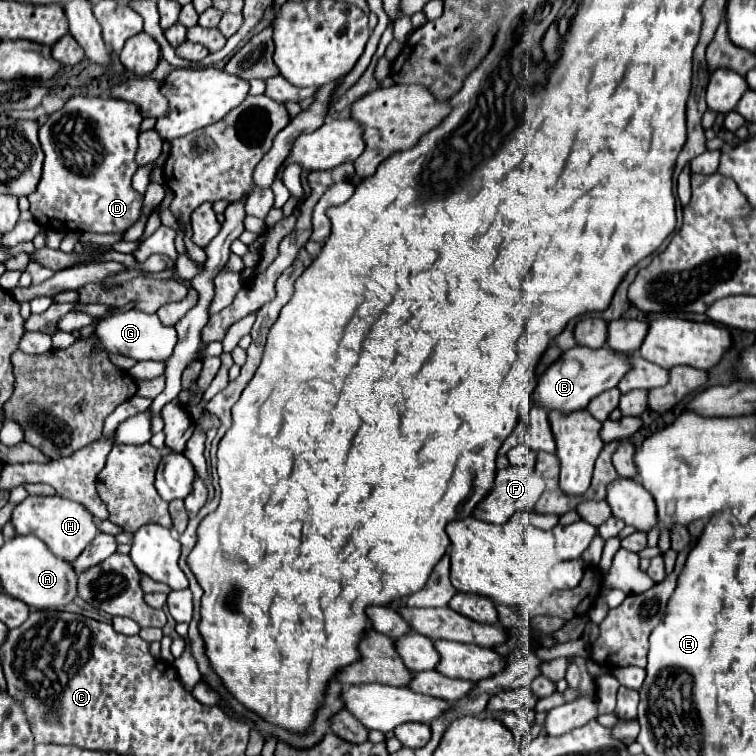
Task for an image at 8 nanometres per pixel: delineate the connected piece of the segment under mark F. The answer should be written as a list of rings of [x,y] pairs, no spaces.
[[[505,467],[497,471],[493,491],[475,507],[473,517],[489,523],[507,523],[517,511],[533,511],[545,481],[527,467]]]

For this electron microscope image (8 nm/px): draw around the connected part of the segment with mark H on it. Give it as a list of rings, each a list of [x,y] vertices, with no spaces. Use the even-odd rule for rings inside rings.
[[[27,495],[11,513],[11,523],[19,535],[39,537],[51,553],[59,555],[63,561],[75,561],[79,553],[93,541],[97,527],[93,515],[79,503],[63,499],[59,495]]]

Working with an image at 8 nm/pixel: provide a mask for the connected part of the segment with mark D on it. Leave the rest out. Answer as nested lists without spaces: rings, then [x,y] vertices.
[[[71,97],[61,111],[49,115],[47,123],[43,123],[43,127],[39,129],[39,141],[45,153],[43,175],[35,193],[29,195],[31,213],[43,229],[123,233],[139,219],[143,195],[139,195],[131,187],[131,177],[137,171],[135,151],[137,151],[137,135],[139,135],[141,119],[143,117],[135,105],[109,97],[105,99]]]

